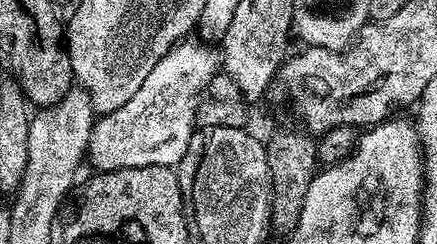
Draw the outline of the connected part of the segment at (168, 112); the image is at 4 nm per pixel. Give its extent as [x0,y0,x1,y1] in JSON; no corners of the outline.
[87,38,221,172]

